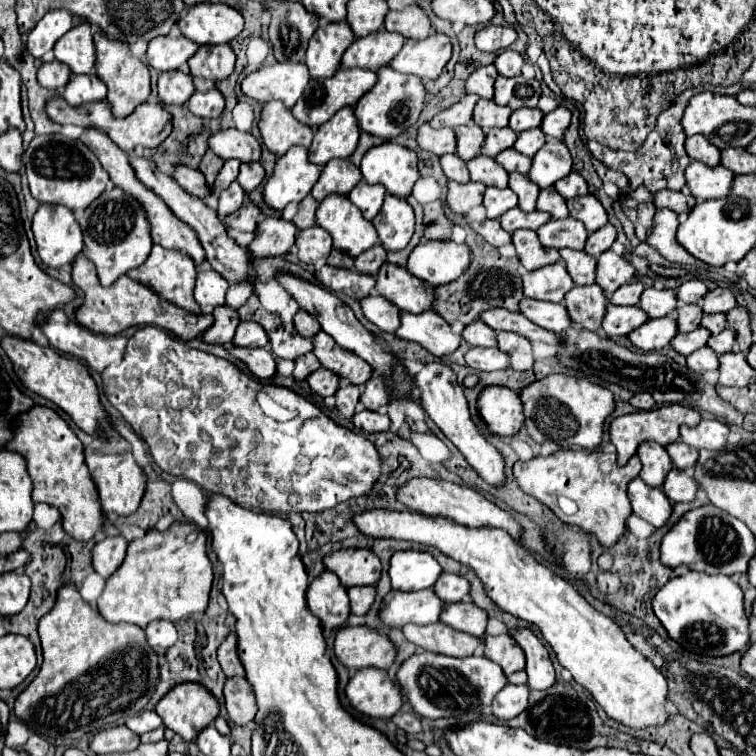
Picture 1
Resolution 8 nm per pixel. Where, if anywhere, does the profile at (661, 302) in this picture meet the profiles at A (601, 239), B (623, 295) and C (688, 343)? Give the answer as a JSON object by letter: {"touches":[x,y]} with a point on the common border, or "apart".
{"A":"apart","B":{"touches":[640,296]},"C":"apart"}

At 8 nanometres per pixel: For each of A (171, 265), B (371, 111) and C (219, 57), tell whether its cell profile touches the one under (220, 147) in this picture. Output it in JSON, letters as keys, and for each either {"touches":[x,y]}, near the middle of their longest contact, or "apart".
{"A":"apart","B":"apart","C":"apart"}

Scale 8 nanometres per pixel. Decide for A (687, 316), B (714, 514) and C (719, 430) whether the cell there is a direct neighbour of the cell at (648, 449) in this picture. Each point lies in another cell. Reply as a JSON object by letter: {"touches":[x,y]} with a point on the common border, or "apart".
{"A":"apart","B":"apart","C":"apart"}

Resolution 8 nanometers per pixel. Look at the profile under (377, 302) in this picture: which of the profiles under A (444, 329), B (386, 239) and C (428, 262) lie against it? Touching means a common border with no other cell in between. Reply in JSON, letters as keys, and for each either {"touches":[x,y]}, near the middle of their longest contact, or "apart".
{"A":{"touches":[400,322]},"B":"apart","C":"apart"}

